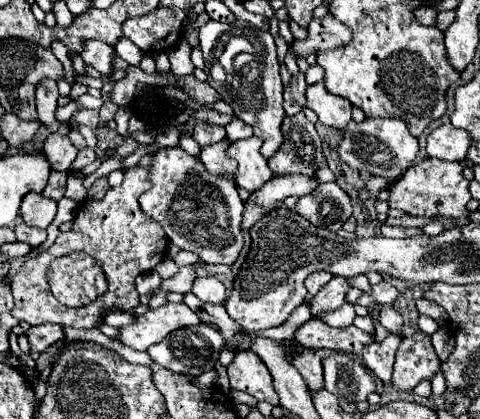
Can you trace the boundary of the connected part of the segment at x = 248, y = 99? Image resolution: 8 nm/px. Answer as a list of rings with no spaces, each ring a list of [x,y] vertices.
[[[209,20],[199,32],[199,42],[205,58],[205,70],[211,70],[213,62],[221,62],[227,72],[225,84],[211,82],[211,86],[219,88],[219,92],[223,92],[223,100],[231,104],[237,118],[251,124],[255,136],[263,138],[261,154],[265,160],[269,160],[283,144],[281,122],[285,118],[283,96],[281,96],[283,84],[279,78],[275,38],[271,36],[269,30],[261,30],[247,22],[227,24],[227,22]]]

